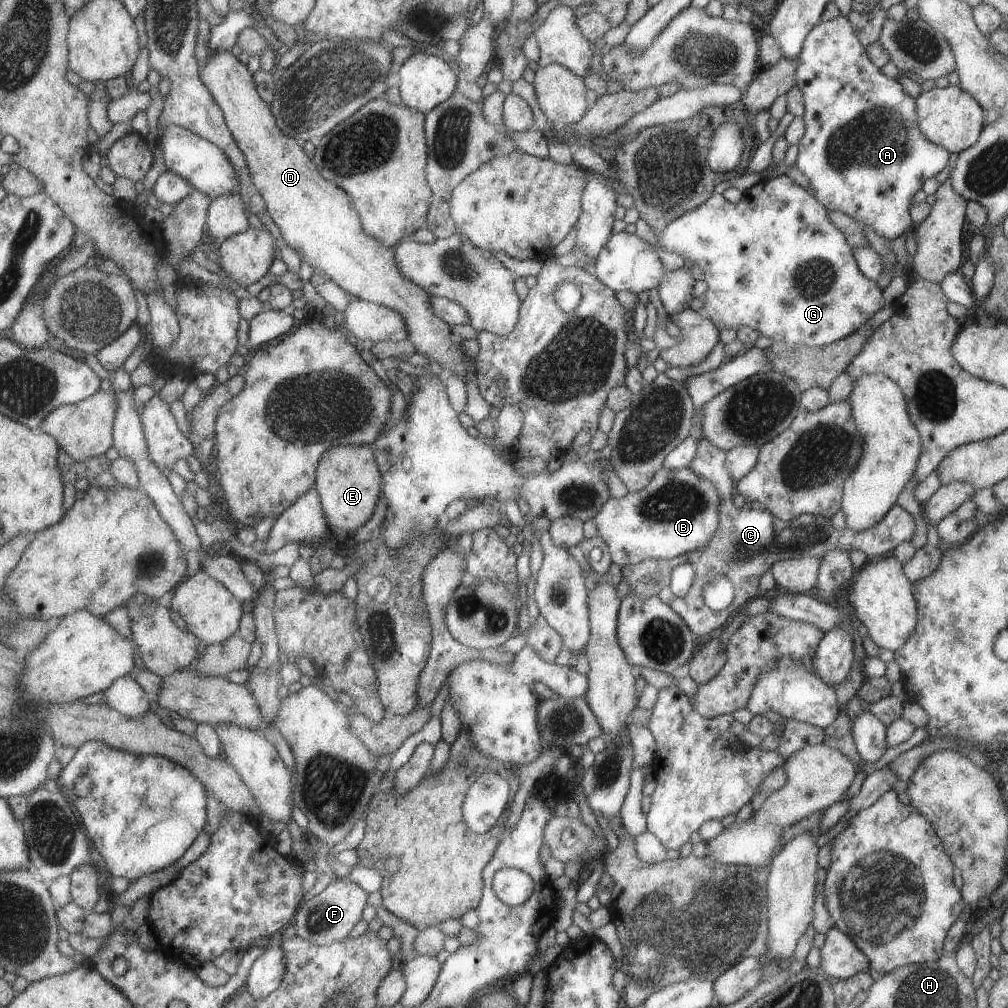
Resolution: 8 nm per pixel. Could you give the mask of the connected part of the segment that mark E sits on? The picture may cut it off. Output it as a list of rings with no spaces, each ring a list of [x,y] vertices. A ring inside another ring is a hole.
[[[369,445],[332,446],[318,460],[314,490],[329,528],[341,538],[352,534],[373,516],[375,501],[379,500],[382,484],[372,451]]]

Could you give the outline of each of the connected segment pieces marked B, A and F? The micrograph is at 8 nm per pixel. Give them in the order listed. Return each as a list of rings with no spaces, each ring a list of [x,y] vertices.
[[[662,468],[655,472],[641,490],[628,492],[619,498],[609,497],[602,502],[592,516],[592,522],[597,536],[608,546],[612,562],[622,567],[637,564],[645,559],[670,559],[708,545],[718,523],[717,503],[718,496],[714,485],[691,472],[691,469]]]
[[[837,15],[831,20],[820,20],[804,38],[800,53],[798,54],[797,66],[794,72],[796,84],[802,92],[804,100],[804,113],[802,120],[804,122],[804,134],[799,140],[798,155],[794,162],[796,168],[807,178],[809,187],[813,190],[815,198],[827,211],[839,211],[852,219],[861,220],[871,226],[872,230],[884,239],[895,238],[898,234],[906,234],[912,220],[909,214],[909,200],[923,184],[924,180],[935,176],[939,171],[943,170],[949,162],[949,152],[945,147],[932,143],[926,139],[917,126],[917,115],[915,112],[914,98],[909,97],[903,88],[893,77],[885,77],[880,68],[875,67],[871,60],[865,55],[865,47],[857,40],[854,35],[853,27],[847,20],[847,17]]]
[[[345,877],[337,878],[335,884],[328,884],[319,894],[300,903],[295,912],[295,935],[314,945],[328,945],[345,939],[351,928],[360,921],[367,896],[367,892],[357,884]]]

